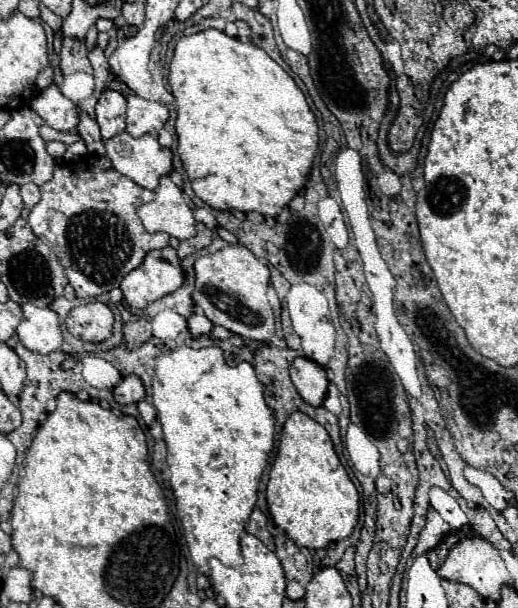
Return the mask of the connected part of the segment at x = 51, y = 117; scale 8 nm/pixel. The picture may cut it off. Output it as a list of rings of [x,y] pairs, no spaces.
[[[55,83],[45,87],[33,101],[31,109],[53,129],[75,133],[77,125],[77,107],[69,101]]]

